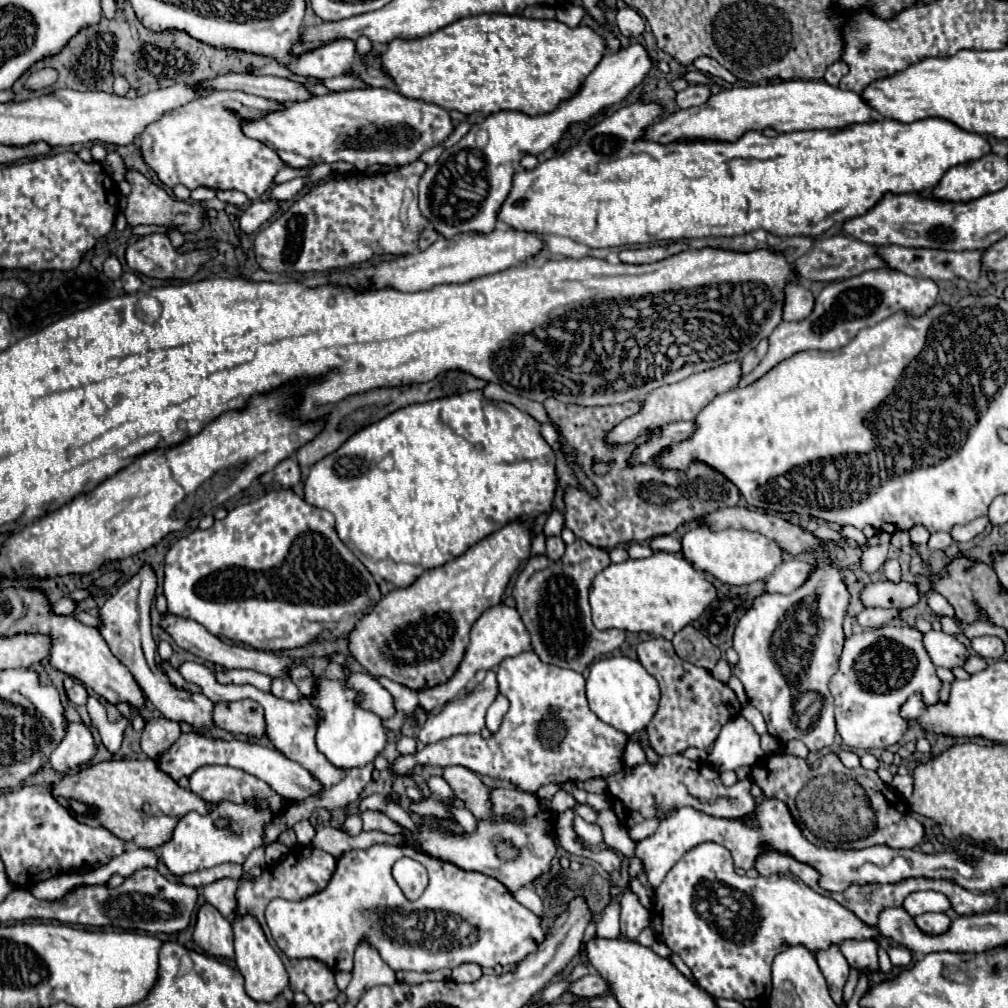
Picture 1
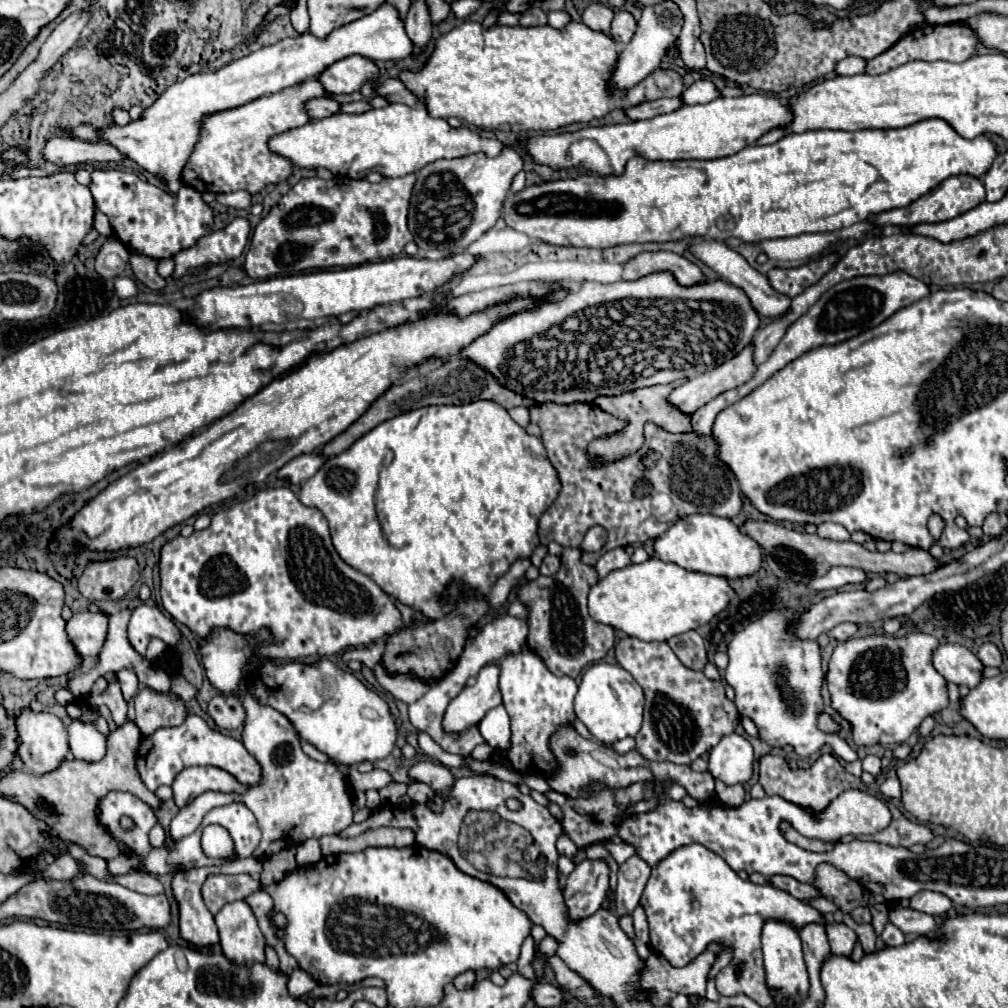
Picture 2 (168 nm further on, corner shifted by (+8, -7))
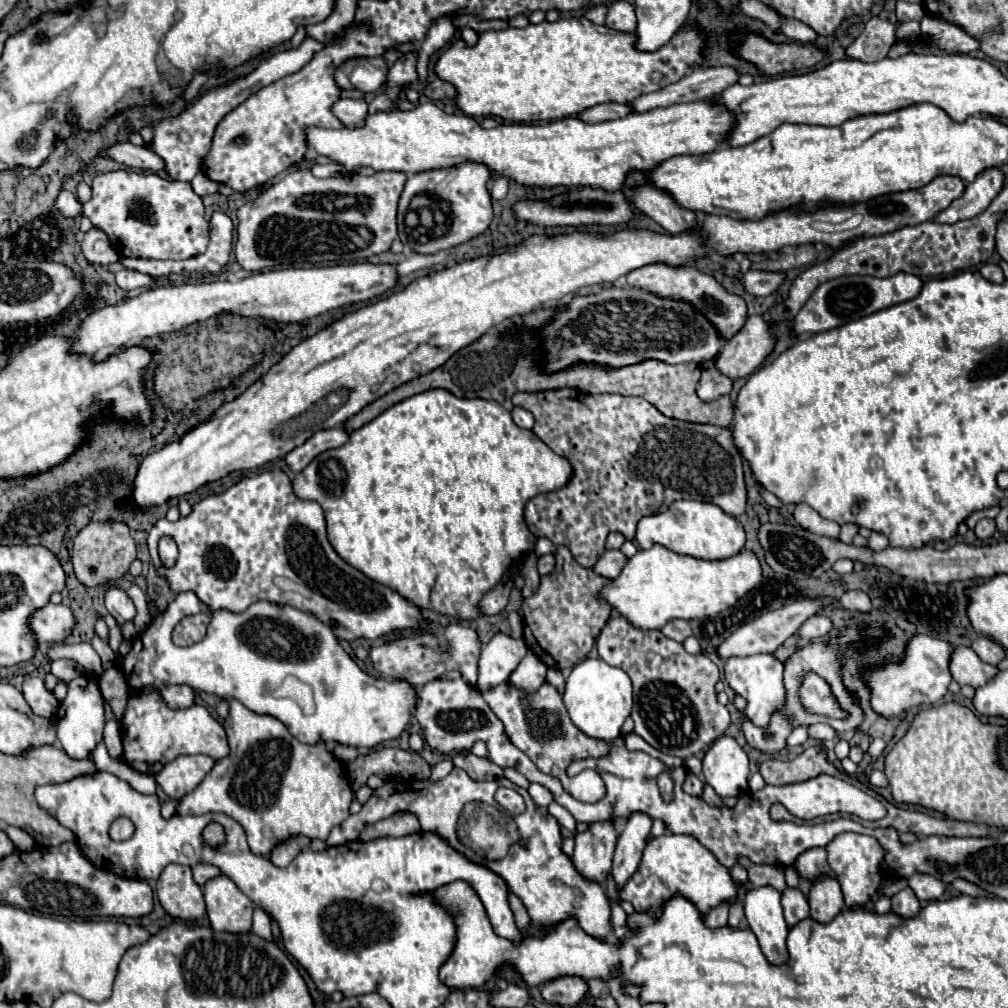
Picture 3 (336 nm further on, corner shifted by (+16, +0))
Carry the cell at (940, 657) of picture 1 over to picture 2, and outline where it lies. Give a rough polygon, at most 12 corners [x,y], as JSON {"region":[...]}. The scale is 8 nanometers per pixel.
{"region":[[960,644],[934,650],[934,668],[948,682],[976,688],[984,664]]}

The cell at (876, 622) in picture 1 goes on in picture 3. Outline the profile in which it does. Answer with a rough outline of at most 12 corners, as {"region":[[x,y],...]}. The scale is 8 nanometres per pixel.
{"region":[[826,615],[810,617],[800,627],[804,641],[826,637],[834,629]]}

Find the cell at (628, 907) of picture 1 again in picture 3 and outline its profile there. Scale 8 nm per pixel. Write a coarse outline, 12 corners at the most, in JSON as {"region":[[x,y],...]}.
{"region":[[634,813],[618,837],[612,877],[622,889],[636,873],[652,819]]}

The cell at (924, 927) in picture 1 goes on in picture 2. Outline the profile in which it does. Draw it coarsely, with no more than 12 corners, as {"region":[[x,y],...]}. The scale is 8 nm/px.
{"region":[[912,908],[890,912],[904,934],[932,934],[936,920]]}

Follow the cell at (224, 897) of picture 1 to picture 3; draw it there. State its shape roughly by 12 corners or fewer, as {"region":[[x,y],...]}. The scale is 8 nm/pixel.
{"region":[[206,863],[192,867],[194,881],[204,887],[222,875],[218,867]]}

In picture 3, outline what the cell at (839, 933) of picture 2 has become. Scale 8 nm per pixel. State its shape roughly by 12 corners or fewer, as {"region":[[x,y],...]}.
{"region":[[820,877],[810,889],[810,917],[828,923],[844,909],[840,883]]}

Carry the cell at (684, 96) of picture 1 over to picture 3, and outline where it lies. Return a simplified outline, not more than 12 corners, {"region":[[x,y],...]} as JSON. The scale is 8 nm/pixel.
{"region":[[600,103],[582,111],[582,121],[610,121],[632,113],[630,105]]}

